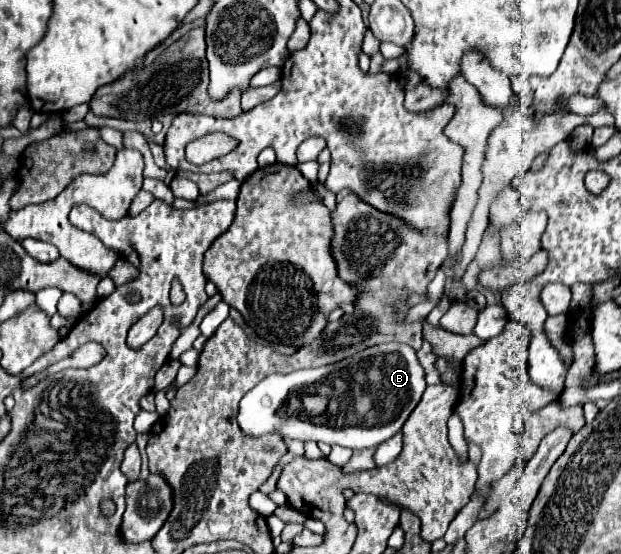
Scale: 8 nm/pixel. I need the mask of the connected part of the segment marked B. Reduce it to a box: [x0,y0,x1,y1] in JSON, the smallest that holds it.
[237,343,425,449]

